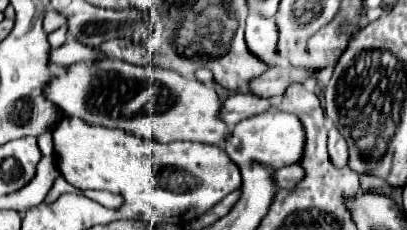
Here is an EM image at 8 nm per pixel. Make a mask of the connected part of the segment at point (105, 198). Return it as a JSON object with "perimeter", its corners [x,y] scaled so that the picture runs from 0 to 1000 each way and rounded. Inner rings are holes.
{"perimeter":[[[204,826],[204,852],[219,852],[263,904],[292,904],[302,887],[297,852],[283,852],[283,843],[258,835],[258,826]]]}

